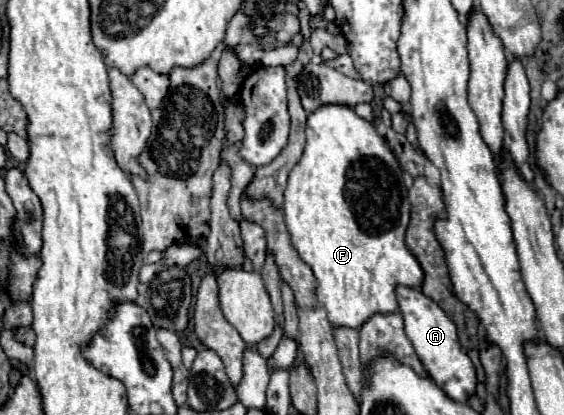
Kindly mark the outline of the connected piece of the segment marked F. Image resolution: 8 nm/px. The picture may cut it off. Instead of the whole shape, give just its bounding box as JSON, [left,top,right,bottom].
[284,103,424,329]

